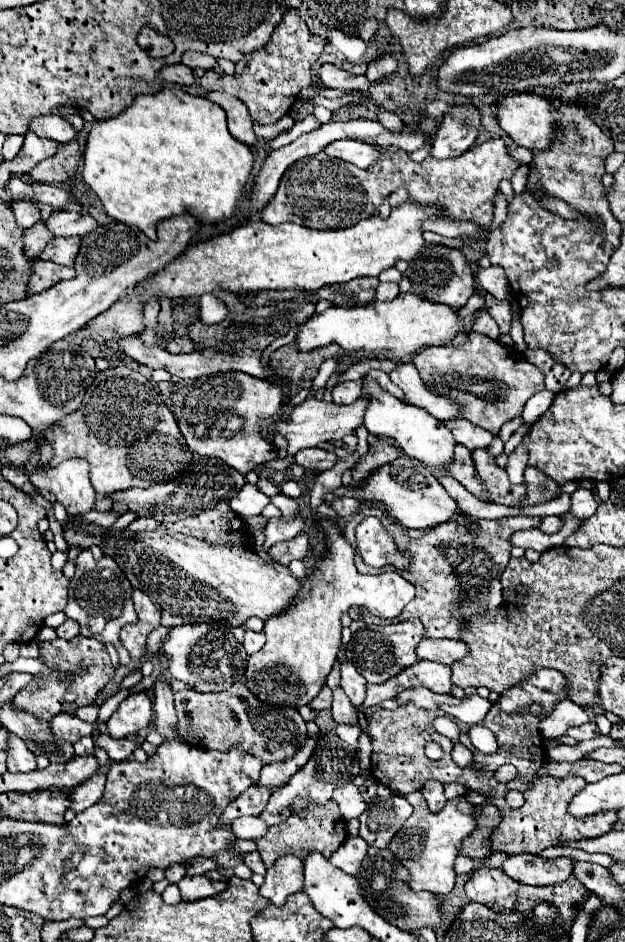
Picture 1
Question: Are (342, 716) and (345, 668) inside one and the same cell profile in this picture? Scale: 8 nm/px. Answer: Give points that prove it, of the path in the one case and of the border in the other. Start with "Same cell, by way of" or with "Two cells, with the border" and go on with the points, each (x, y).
Two cells, with the border (340, 686), (344, 690), (344, 693), (346, 693), (346, 695), (350, 698), (352, 705), (354, 705), (356, 709), (359, 709)

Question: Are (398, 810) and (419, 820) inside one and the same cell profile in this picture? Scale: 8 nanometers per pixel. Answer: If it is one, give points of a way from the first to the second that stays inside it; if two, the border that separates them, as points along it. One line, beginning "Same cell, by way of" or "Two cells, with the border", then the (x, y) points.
Two cells, with the border (388, 848), (398, 829), (402, 828), (406, 819), (414, 812), (412, 804), (408, 803), (405, 796)

